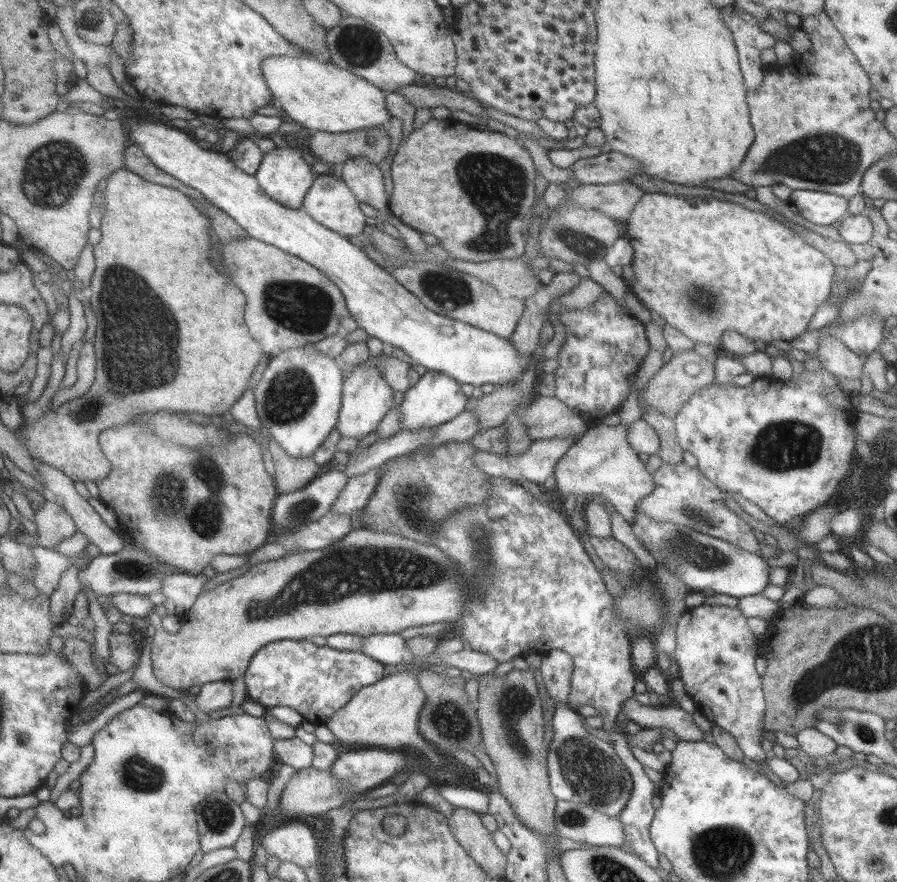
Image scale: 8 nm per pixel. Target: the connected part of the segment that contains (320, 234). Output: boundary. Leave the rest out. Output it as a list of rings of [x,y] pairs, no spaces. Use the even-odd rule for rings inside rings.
[[[134,115],[125,118],[126,142],[136,144],[159,170],[195,189],[209,203],[228,214],[249,237],[273,245],[325,275],[341,292],[349,316],[368,338],[375,337],[400,348],[413,364],[446,374],[458,384],[471,384],[473,387],[518,381],[533,364],[533,359],[520,353],[510,338],[429,311],[417,296],[369,260],[347,238],[321,226],[302,207],[289,208],[271,200],[261,190],[255,175],[239,170],[227,154],[197,146],[195,139],[179,129],[139,121]]]

